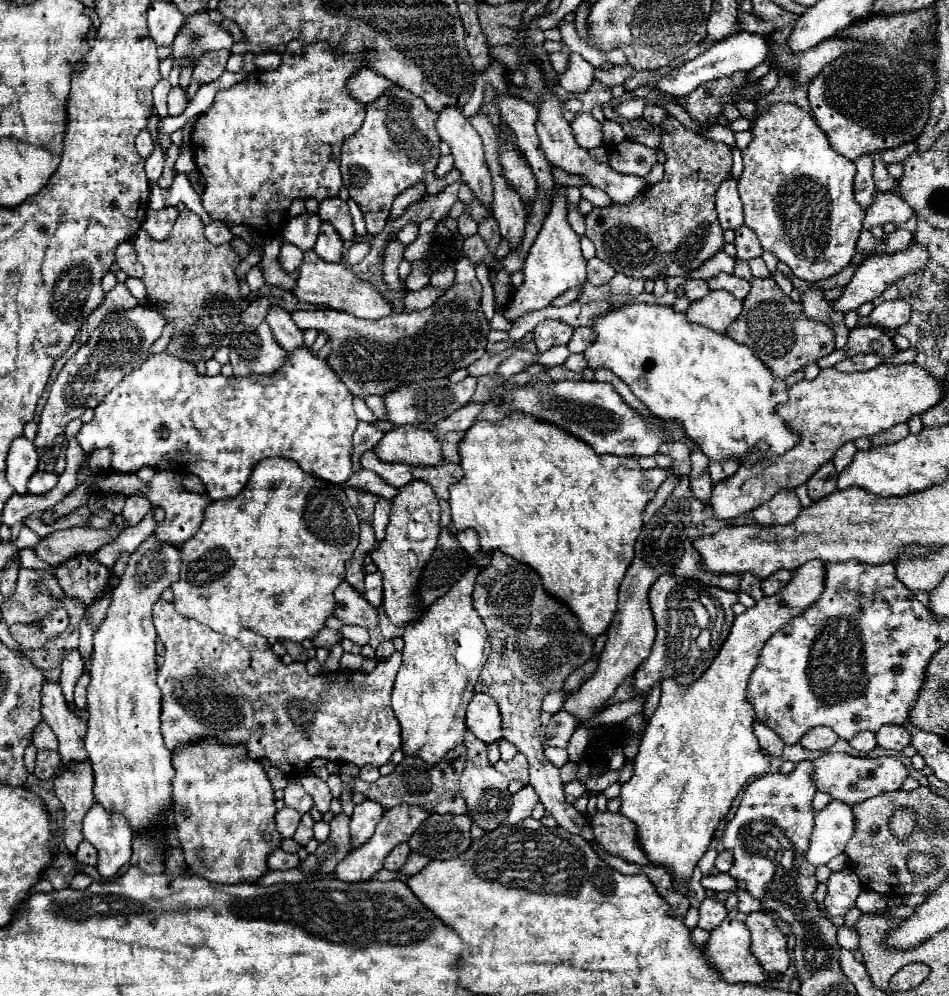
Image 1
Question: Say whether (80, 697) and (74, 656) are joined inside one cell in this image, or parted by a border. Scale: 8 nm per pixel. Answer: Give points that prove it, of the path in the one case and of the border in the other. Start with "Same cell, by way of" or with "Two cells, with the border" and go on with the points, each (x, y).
Two cells, with the border (72, 706), (74, 703), (73, 693), (76, 684), (78, 683), (80, 676), (82, 676), (82, 674), (86, 671)

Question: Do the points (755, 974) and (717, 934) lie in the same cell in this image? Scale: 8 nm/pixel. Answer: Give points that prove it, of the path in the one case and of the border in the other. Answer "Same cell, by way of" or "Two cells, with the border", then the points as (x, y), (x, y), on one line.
Same cell, by way of (735, 959)

